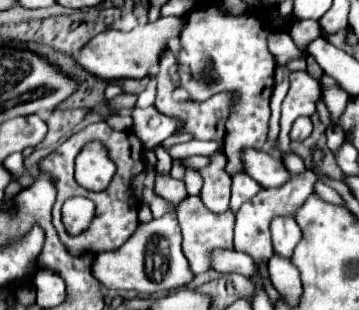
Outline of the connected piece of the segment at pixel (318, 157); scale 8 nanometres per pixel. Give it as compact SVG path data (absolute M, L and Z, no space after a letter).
M318 145L312 147L312 157L314 157L314 167L306 169L300 175L290 175L290 183L286 183L286 187L276 187L276 189L262 189L256 197L252 197L250 201L246 201L240 211L236 213L236 231L234 231L234 247L236 251L248 253L250 257L254 257L256 263L260 263L260 259L270 259L272 251L272 241L270 241L270 221L276 215L294 215L296 209L306 201L306 197L314 191L314 183L318 181L318 173L316 173L316 163L324 159L322 149Z

